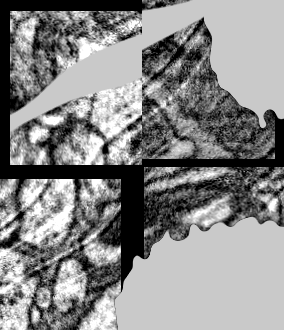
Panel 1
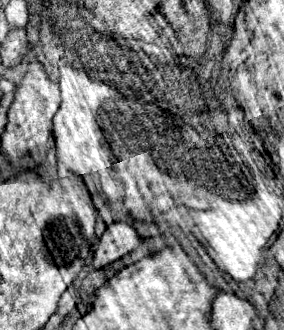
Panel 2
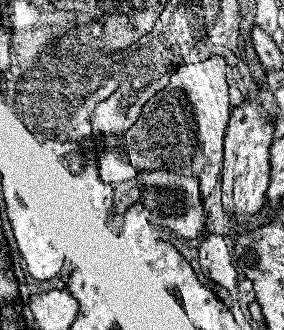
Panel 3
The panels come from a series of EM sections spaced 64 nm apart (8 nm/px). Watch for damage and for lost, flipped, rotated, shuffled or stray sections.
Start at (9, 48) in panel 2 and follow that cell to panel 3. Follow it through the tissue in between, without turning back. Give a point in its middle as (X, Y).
(270, 57)

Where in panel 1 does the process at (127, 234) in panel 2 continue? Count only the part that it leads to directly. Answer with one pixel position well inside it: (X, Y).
(70, 288)

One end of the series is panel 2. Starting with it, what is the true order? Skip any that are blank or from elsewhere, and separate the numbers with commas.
2, 3, 1

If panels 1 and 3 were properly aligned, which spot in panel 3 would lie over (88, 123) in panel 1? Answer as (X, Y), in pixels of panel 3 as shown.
(236, 114)

